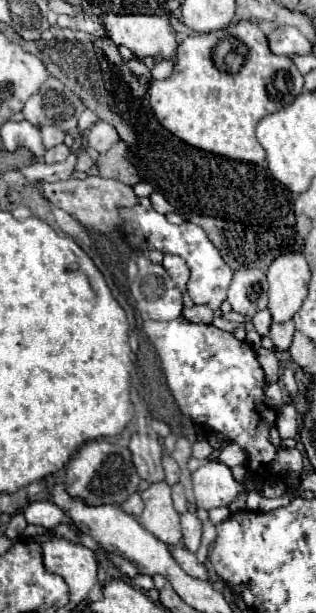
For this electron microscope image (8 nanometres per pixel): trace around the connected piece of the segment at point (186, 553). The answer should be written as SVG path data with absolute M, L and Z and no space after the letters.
M172 546L172 554L174 554L176 562L180 564L180 568L182 568L186 574L190 574L192 578L198 578L198 580L212 582L212 580L210 580L210 574L208 574L208 568L198 562L196 554L192 554L190 550L180 548L180 546Z

